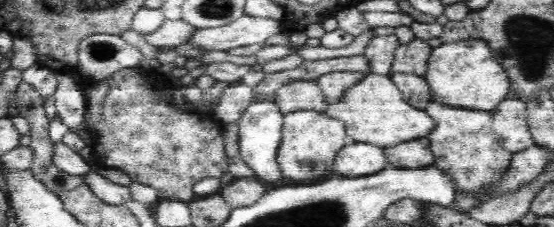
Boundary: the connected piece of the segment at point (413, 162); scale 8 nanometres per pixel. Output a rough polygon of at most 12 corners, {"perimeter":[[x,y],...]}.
{"perimeter":[[427,137],[384,148],[389,166],[428,168]]}

